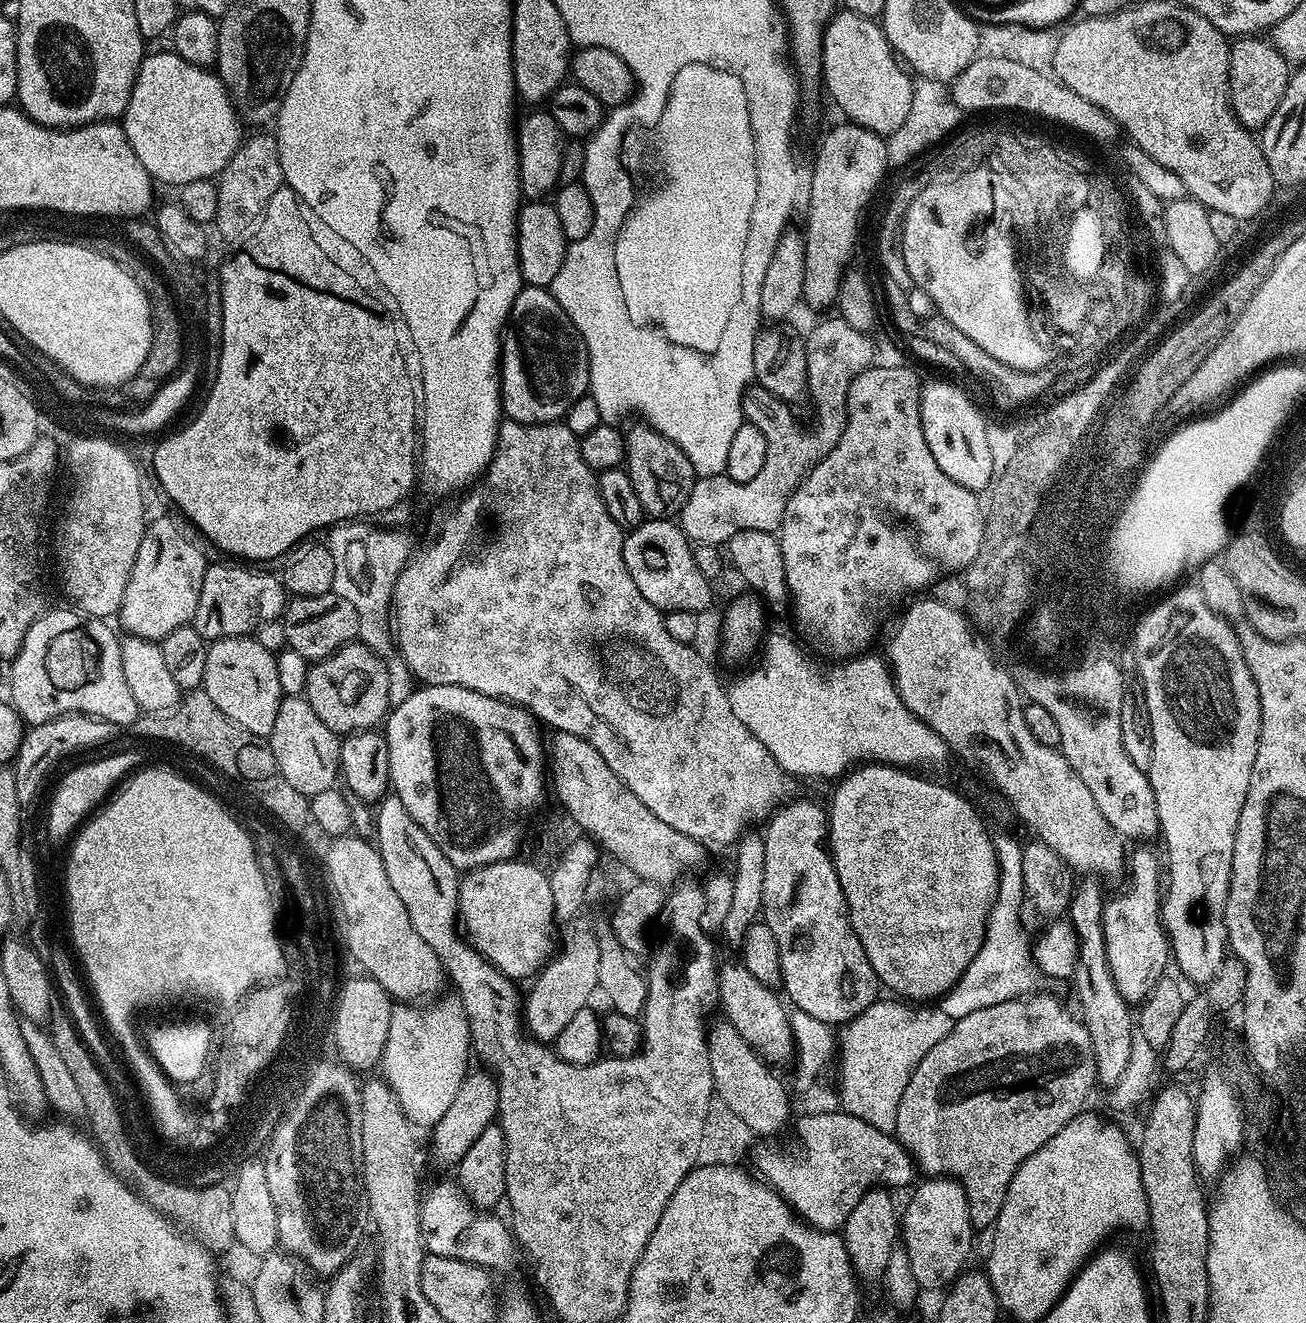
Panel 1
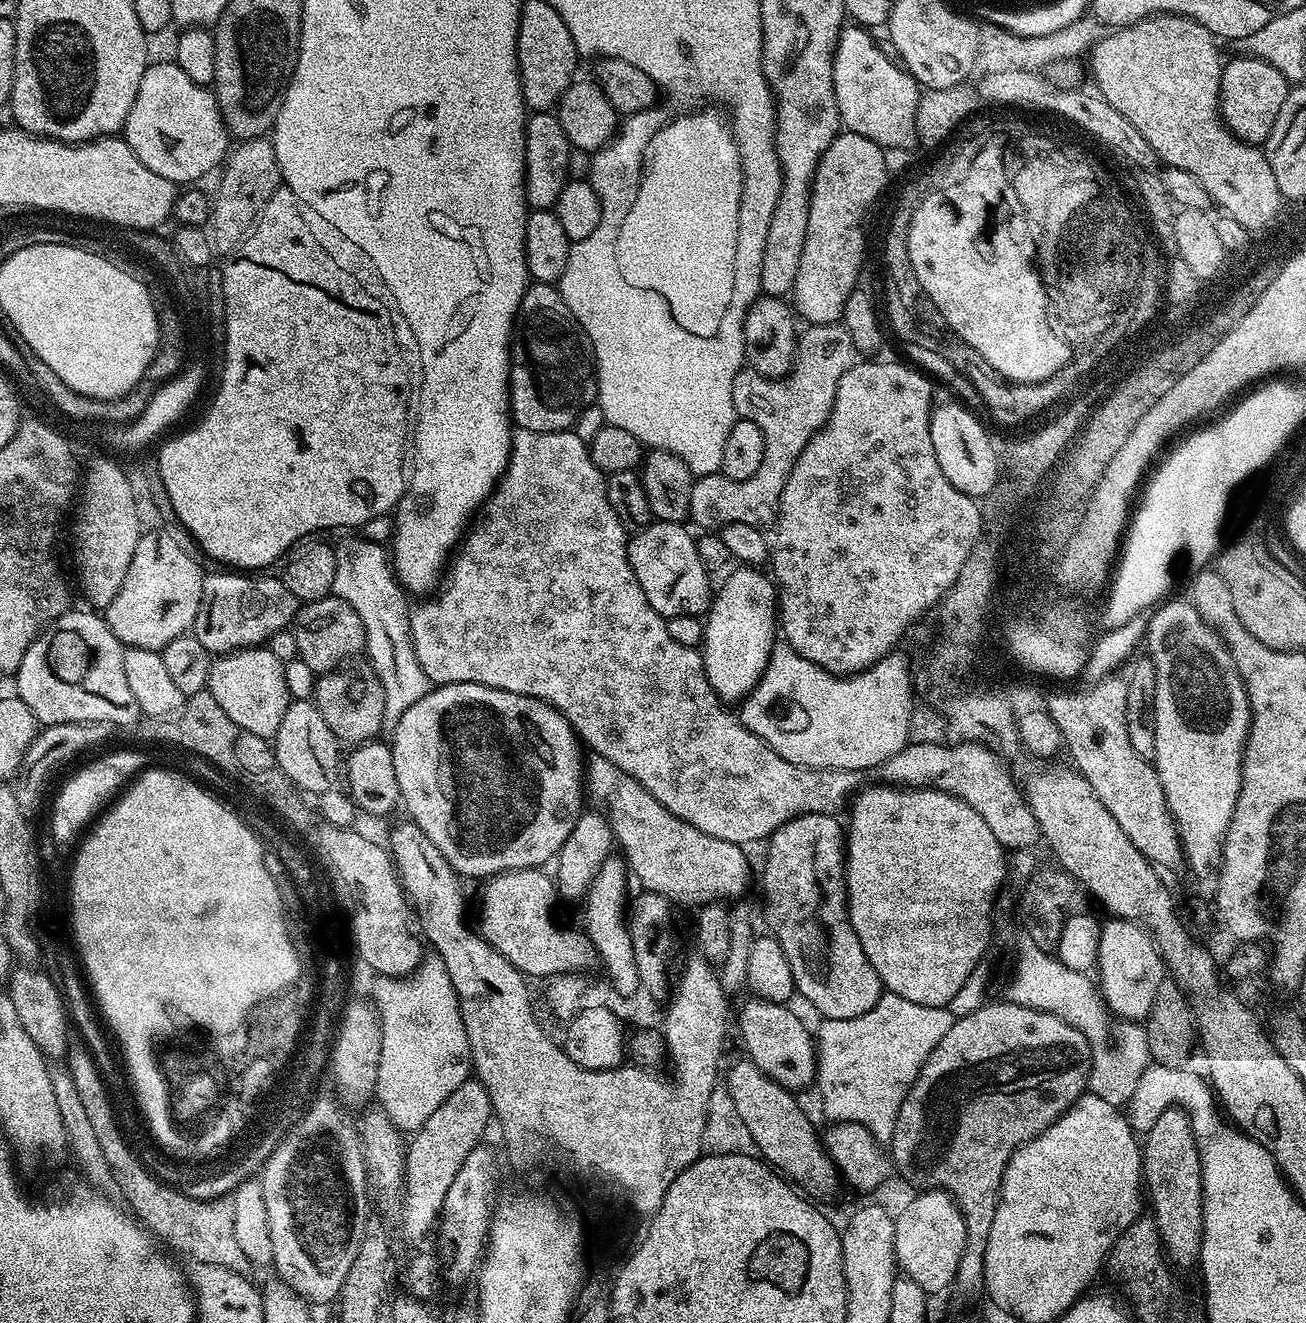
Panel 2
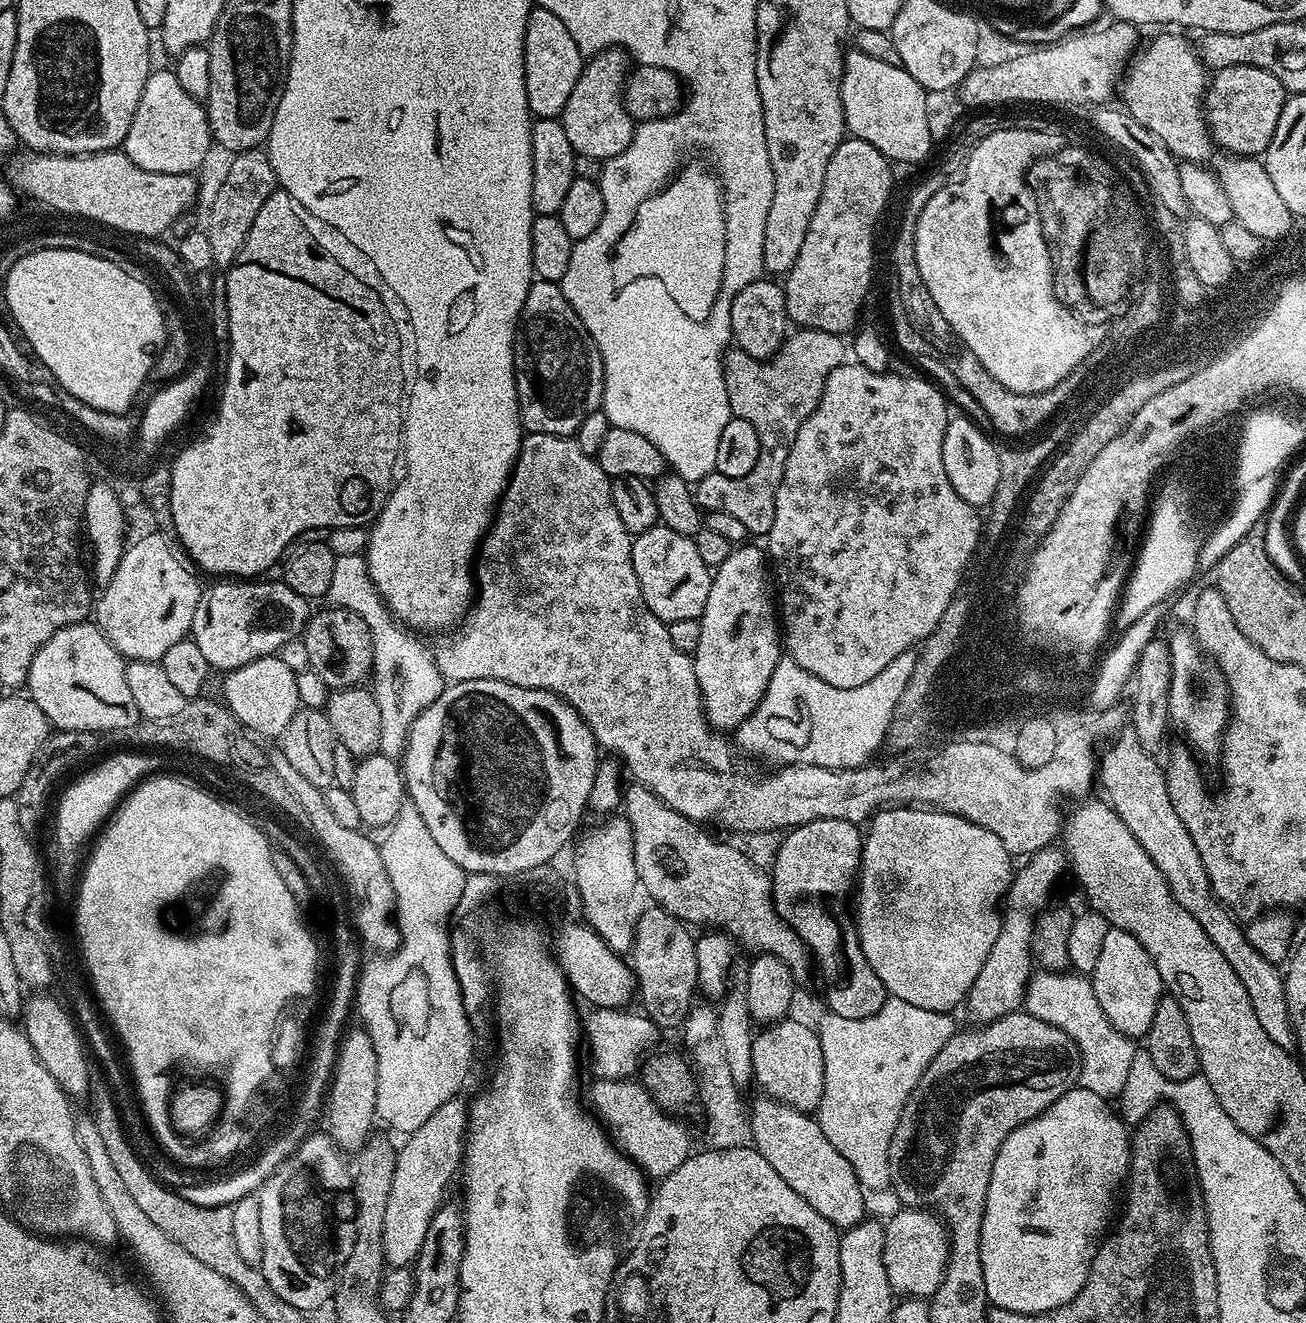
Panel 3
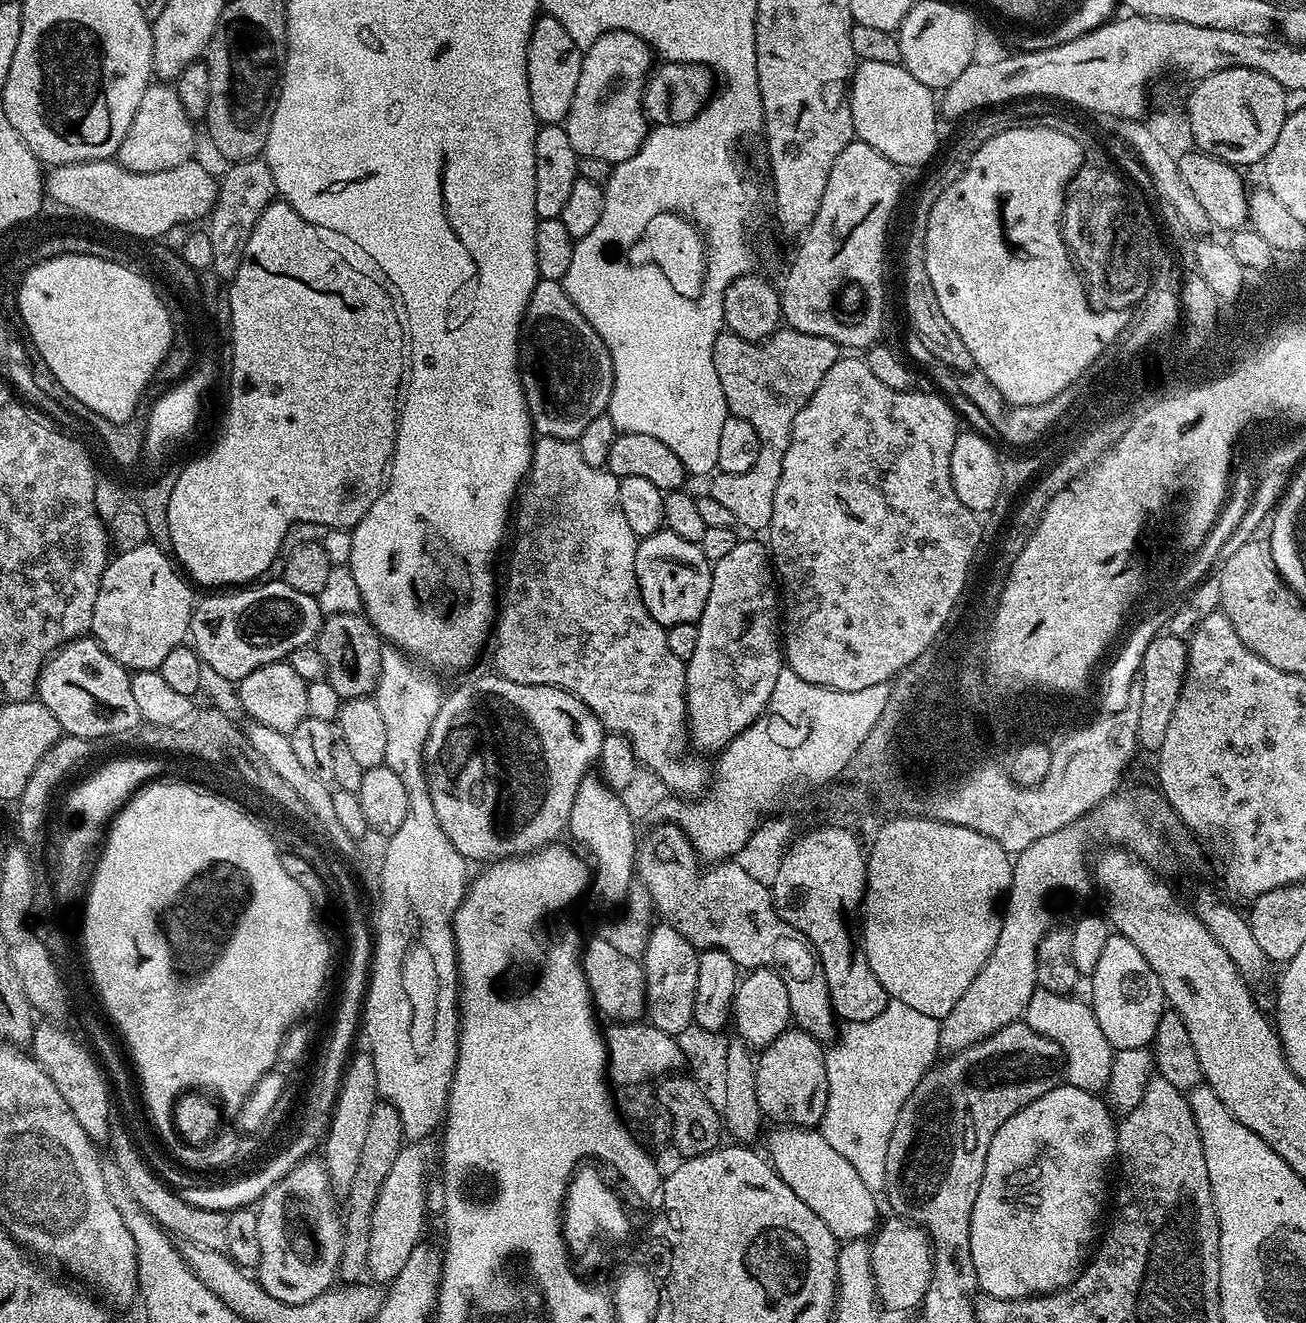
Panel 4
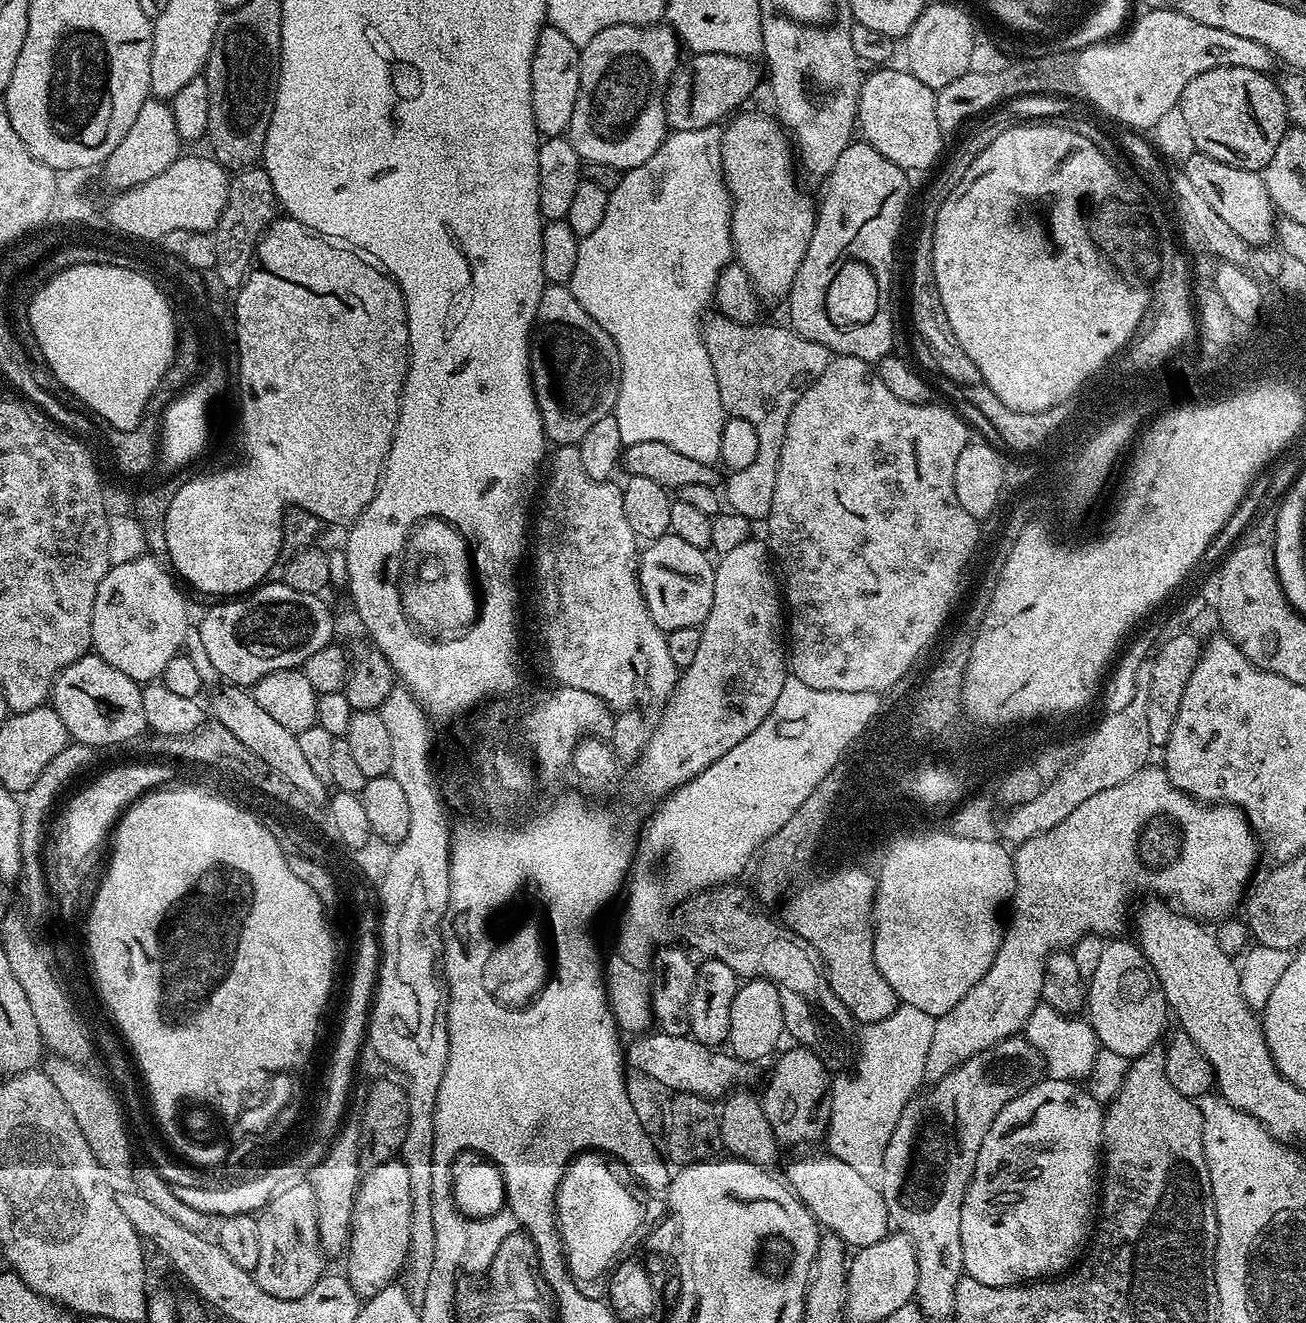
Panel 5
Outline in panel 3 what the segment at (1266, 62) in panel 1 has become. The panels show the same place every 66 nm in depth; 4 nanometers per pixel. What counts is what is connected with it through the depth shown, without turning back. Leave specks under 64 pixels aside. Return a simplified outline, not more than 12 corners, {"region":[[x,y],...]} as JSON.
{"region":[[1230,66],[1207,81],[1213,145],[1259,157],[1274,138],[1282,82]]}

